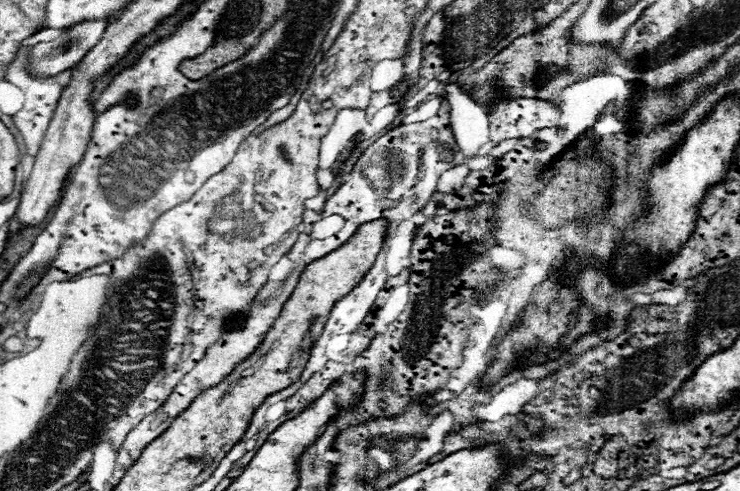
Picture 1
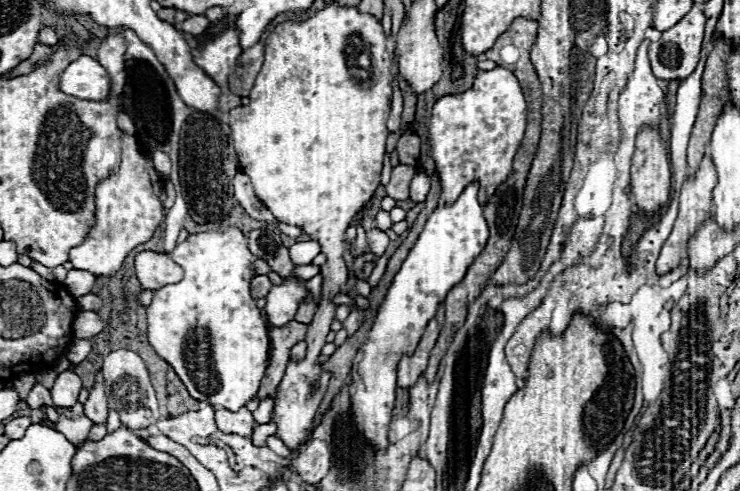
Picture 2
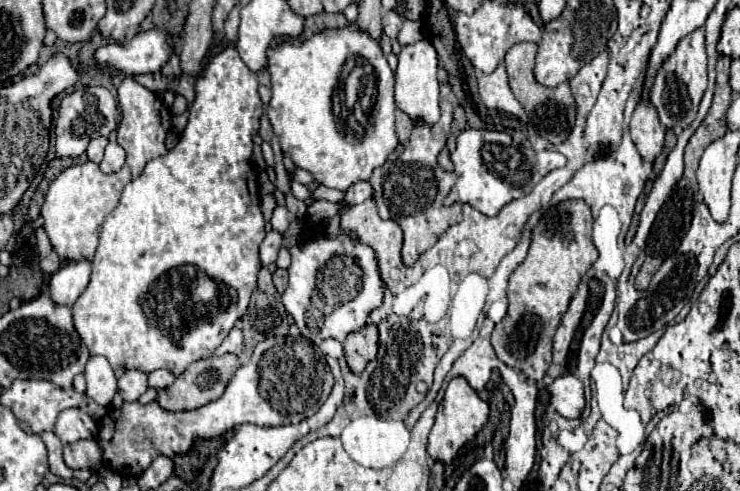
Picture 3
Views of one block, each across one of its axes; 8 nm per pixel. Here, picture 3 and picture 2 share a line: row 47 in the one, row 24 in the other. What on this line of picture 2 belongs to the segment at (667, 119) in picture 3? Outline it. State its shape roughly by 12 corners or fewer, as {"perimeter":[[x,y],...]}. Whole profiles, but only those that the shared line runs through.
{"perimeter":[[694,6],[648,48],[660,80],[688,78],[700,58],[704,14]]}

